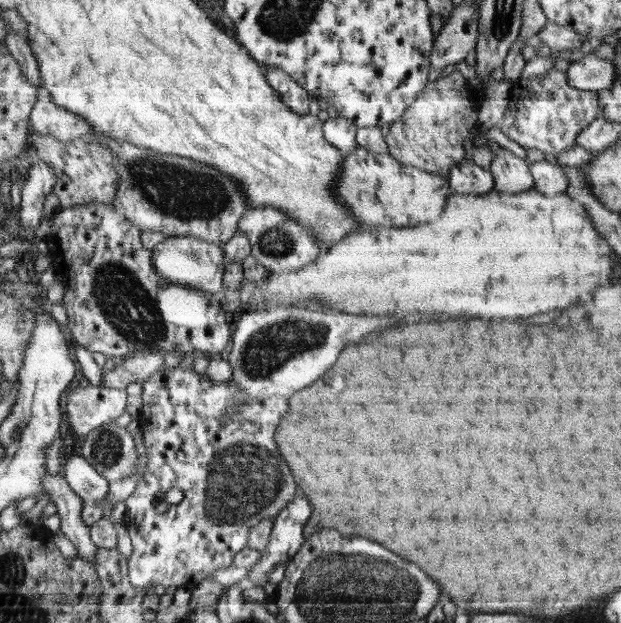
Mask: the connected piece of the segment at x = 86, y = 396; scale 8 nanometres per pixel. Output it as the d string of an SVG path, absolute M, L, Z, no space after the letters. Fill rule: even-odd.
M76 387L66 397L65 408L70 429L78 439L86 439L90 430L114 423L124 411L129 411L128 393L124 389Z

